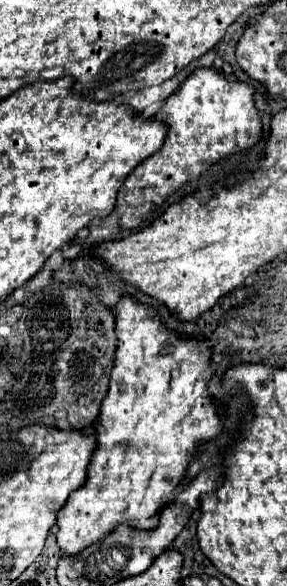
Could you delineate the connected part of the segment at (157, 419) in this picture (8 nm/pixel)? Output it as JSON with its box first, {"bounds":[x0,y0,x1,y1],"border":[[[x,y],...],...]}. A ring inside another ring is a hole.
{"bounds":[56,297,222,555],"border":[[[122,297],[120,303],[118,303],[118,307],[116,307],[116,337],[118,337],[118,349],[116,349],[114,369],[110,373],[110,387],[108,387],[108,393],[106,393],[106,397],[102,401],[102,407],[100,407],[100,413],[98,413],[98,423],[94,427],[94,433],[96,433],[96,449],[94,449],[94,455],[90,457],[90,463],[88,463],[88,469],[86,469],[86,483],[80,489],[76,489],[74,493],[70,493],[66,505],[58,511],[58,519],[56,519],[56,525],[58,525],[58,533],[56,533],[58,545],[60,545],[60,549],[66,555],[80,553],[88,545],[100,541],[118,523],[128,523],[130,527],[136,527],[136,529],[152,529],[152,527],[156,527],[158,525],[158,511],[162,509],[162,505],[166,505],[166,501],[172,501],[174,499],[174,489],[180,483],[180,479],[184,477],[184,471],[186,471],[190,459],[194,457],[194,453],[192,453],[194,447],[200,441],[204,441],[204,439],[214,439],[222,431],[222,417],[218,415],[218,405],[210,399],[210,395],[206,391],[208,379],[214,373],[214,369],[210,365],[210,345],[202,345],[198,341],[184,339],[184,337],[168,331],[162,325],[156,309],[146,307],[146,305],[140,305],[132,297]]]}

